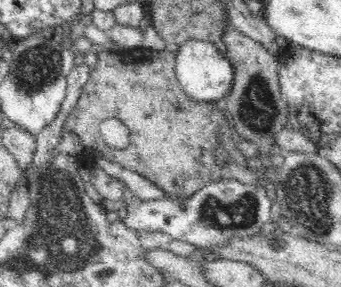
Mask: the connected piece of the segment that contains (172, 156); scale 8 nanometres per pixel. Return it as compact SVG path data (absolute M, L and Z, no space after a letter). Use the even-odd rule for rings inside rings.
M167 49L158 52L144 52L140 58L118 56L117 50L97 53L94 69L82 87L76 106L65 118L61 136L73 132L88 142L100 144L98 149L103 158L112 160L128 170L148 178L161 188L166 196L187 198L204 186L221 180L236 179L238 182L266 186L267 182L278 182L278 170L267 168L250 169L246 157L234 158L223 165L216 164L214 152L220 142L231 142L228 120L215 102L202 102L188 96L175 73L175 53ZM107 118L118 118L130 128L130 146L122 150L109 147L104 140L96 140L99 124Z

